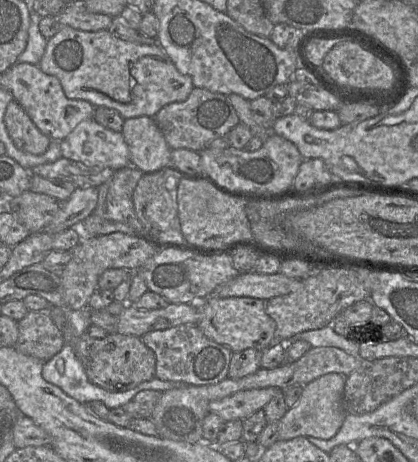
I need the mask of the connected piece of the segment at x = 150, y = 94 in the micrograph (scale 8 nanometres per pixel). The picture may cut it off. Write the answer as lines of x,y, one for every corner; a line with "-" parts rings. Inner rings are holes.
62,26
47,40
38,66
60,81
67,98
113,109
124,119
154,118
164,106
185,101
194,89
191,77
177,70
158,43
147,45
125,41
109,30
89,32

